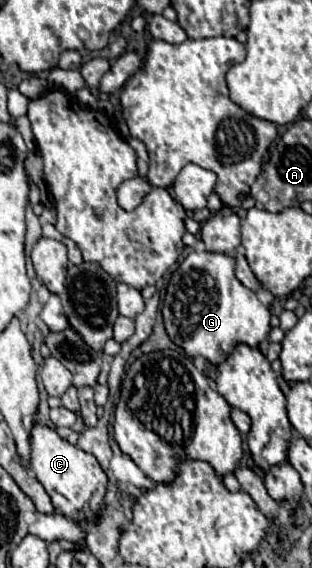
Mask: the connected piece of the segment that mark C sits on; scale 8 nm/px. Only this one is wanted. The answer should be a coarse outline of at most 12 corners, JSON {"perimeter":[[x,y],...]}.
{"perimeter":[[34,423],[30,467],[62,515],[100,511],[96,457]]}

